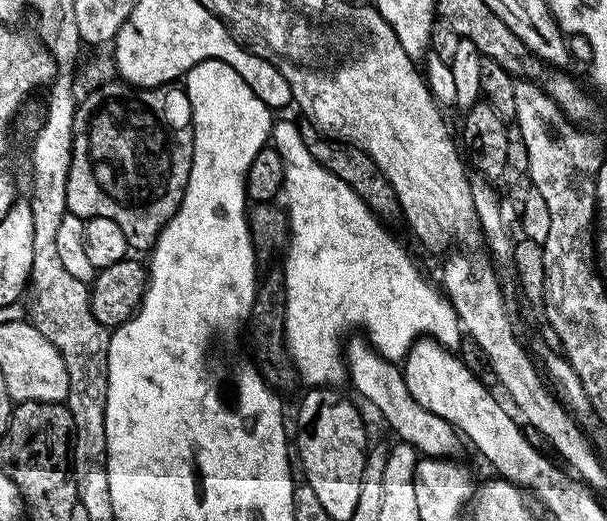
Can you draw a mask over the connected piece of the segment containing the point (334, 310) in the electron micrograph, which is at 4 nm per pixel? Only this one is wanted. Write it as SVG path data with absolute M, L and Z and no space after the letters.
M275 121L273 123L272 148L276 152L280 152L280 160L284 164L284 180L282 181L284 198L286 194L284 209L287 216L290 217L290 240L284 251L284 257L286 257L286 266L284 265L284 273L286 275L286 353L289 354L299 379L310 388L341 387L341 382L345 383L348 378L346 359L344 357L344 337L342 338L342 333L345 330L352 329L353 326L359 326L360 329L367 330L367 332L362 332L365 332L364 337L374 347L374 351L381 358L387 358L388 361L395 364L401 363L405 359L410 347L423 336L427 339L433 339L438 345L445 346L451 352L457 351L461 344L464 331L462 329L462 323L459 322L456 312L450 306L449 301L446 301L443 295L437 290L437 287L435 286L434 288L433 284L422 275L422 270L414 263L413 256L408 254L398 244L397 240L382 227L385 225L380 221L378 215L373 214L367 208L364 200L360 196L356 196L356 192L352 192L352 188L348 188L348 184L344 184L344 180L332 176L332 172L328 172L328 168L321 166L312 157L312 152L308 152L308 144L304 144L304 140L300 136L300 128L298 127L297 121Z

